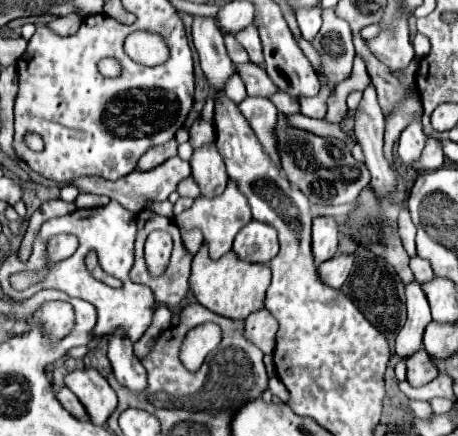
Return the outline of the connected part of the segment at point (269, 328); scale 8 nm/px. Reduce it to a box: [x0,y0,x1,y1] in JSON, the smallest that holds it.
[245,309,277,355]

